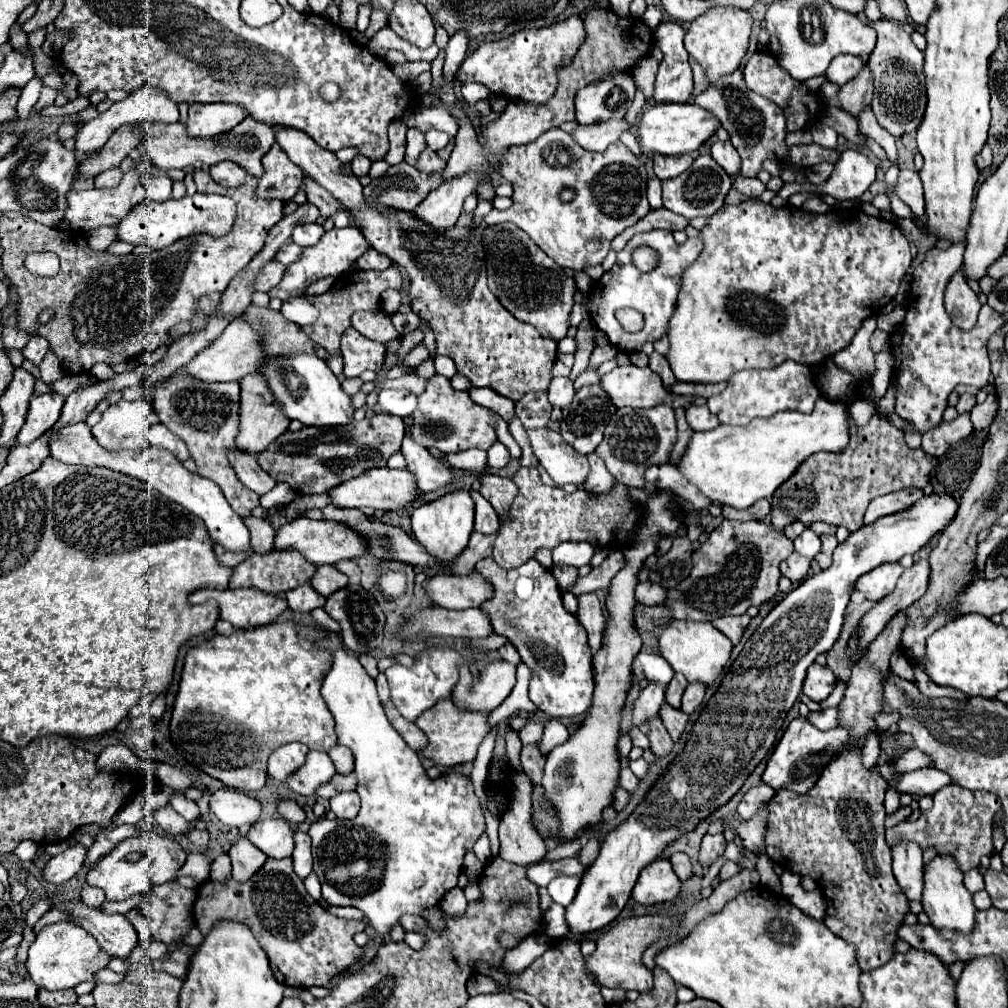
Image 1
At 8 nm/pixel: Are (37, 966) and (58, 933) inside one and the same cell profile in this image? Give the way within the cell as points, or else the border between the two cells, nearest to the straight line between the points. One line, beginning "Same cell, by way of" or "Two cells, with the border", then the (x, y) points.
Same cell, by way of (49, 950)

